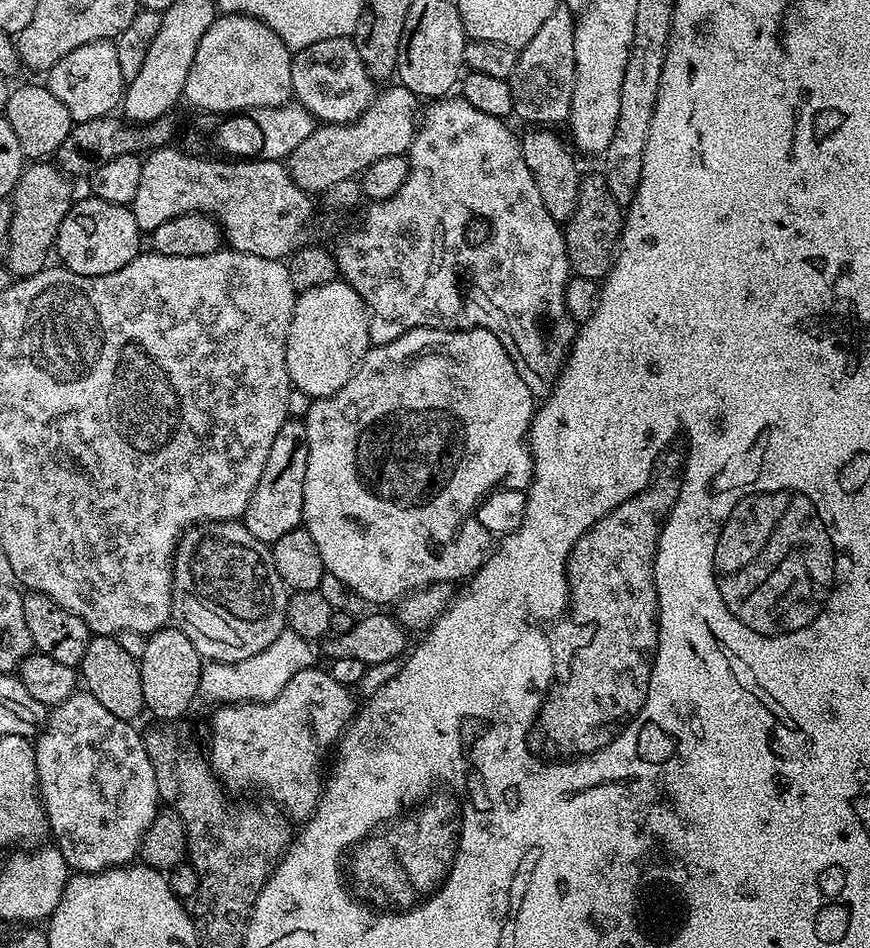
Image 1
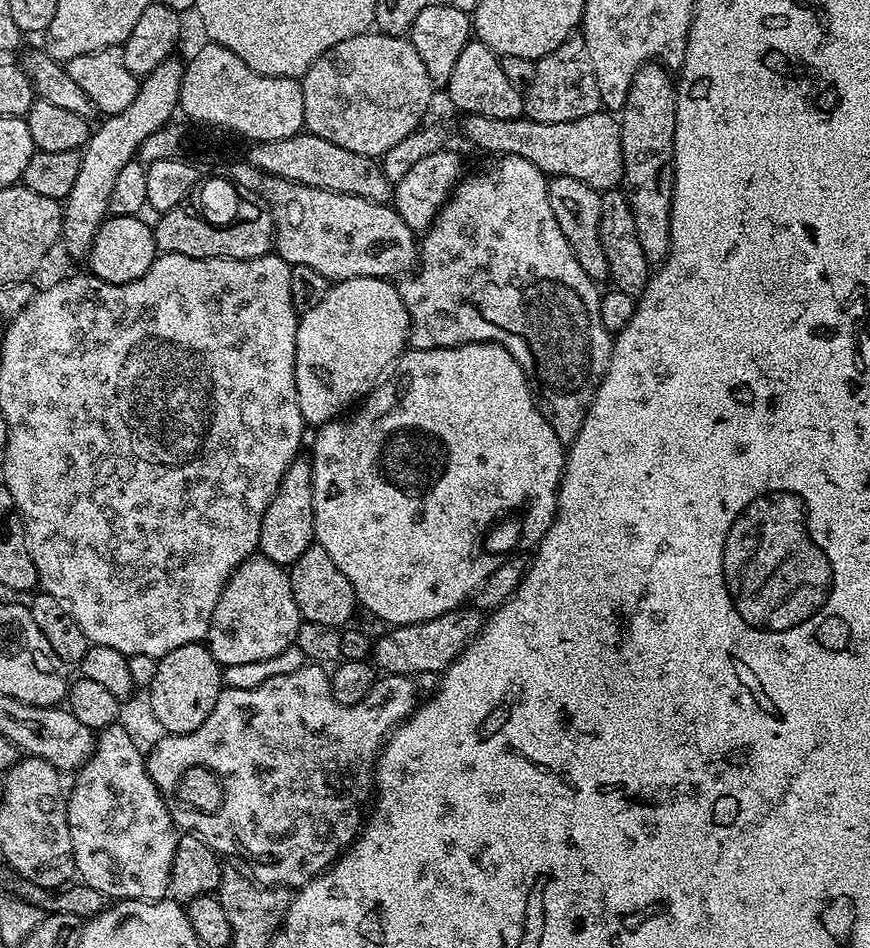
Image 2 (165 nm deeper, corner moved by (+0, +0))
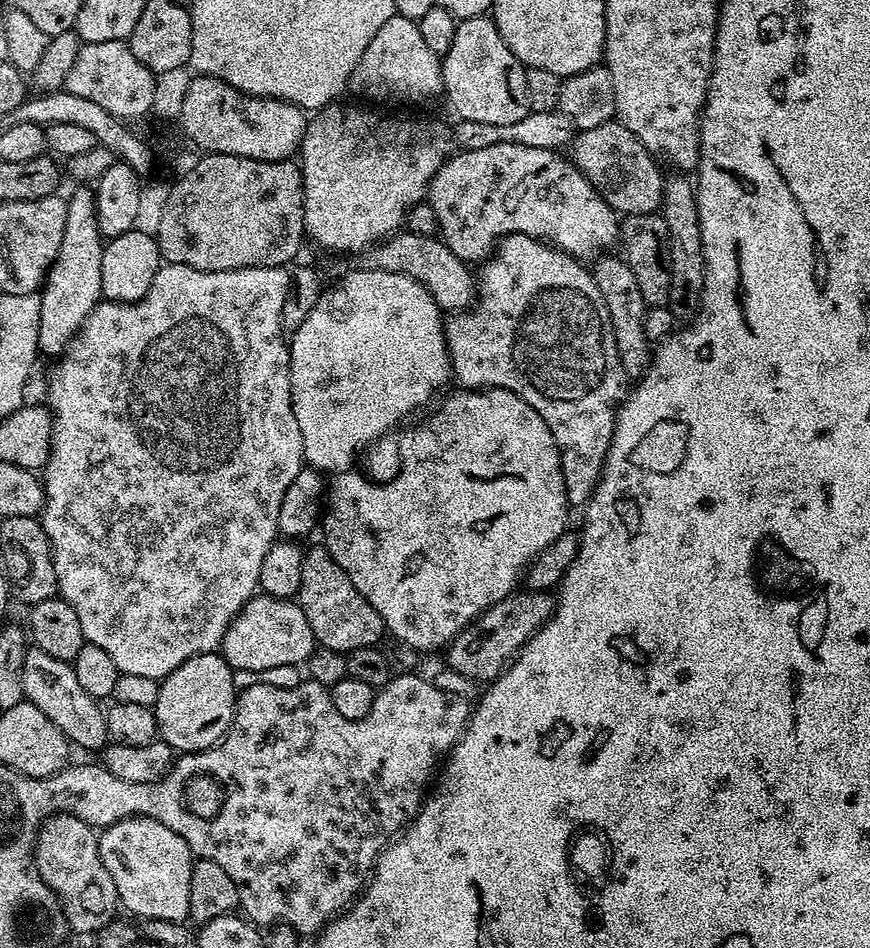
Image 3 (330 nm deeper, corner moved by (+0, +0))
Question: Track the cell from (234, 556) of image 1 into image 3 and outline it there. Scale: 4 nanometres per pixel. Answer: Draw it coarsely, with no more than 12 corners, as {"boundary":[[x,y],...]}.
{"boundary":[[257,594],[218,651],[232,669],[303,665],[317,647],[295,599]]}

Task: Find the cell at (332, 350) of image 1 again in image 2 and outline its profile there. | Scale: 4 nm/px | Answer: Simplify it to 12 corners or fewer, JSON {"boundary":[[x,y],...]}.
{"boundary":[[391,279],[333,283],[296,326],[305,425],[376,387],[407,344]]}

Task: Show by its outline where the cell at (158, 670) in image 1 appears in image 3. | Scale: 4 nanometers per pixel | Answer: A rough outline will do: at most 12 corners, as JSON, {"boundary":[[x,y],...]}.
{"boundary":[[198,654],[159,681],[159,739],[180,754],[220,743],[234,669]]}

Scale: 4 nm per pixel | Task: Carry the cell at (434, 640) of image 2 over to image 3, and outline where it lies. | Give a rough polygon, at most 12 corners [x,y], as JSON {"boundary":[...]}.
{"boundary":[[517,590],[446,646],[447,667],[497,680],[552,617],[548,592]]}

